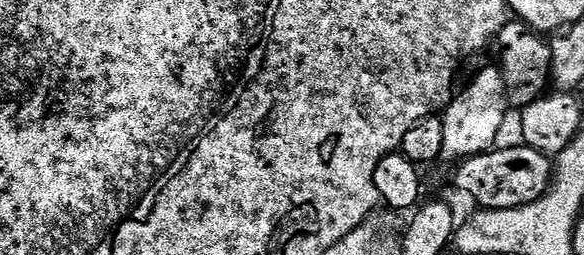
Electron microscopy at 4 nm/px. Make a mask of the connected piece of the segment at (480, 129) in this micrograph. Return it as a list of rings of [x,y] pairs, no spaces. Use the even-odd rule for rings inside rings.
[[[500,66],[485,67],[465,88],[458,90],[443,112],[443,149],[441,159],[464,161],[475,155],[484,155],[496,148],[499,125],[503,125],[507,114],[507,92],[505,78]]]

